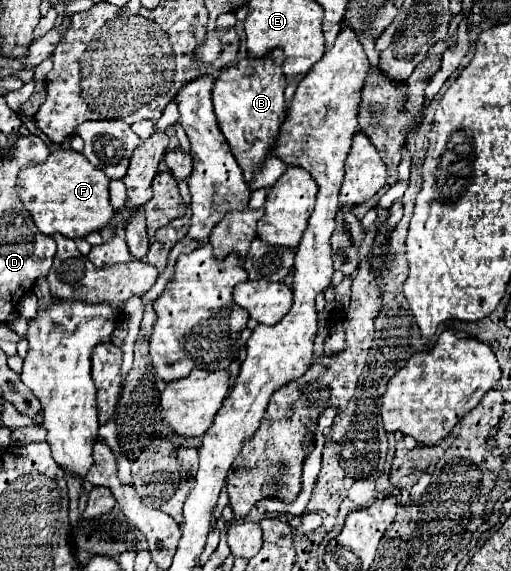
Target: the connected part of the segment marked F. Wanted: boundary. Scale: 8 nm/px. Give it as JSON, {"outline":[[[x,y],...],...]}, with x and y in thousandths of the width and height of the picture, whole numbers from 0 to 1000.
{"outline":[[[110,263],[94,270],[90,284],[55,287],[35,305],[35,336],[59,371],[70,399],[94,413],[125,410],[133,417],[164,417],[184,403],[200,403],[223,378],[223,364],[211,350],[215,312],[180,291],[160,266]]]}

